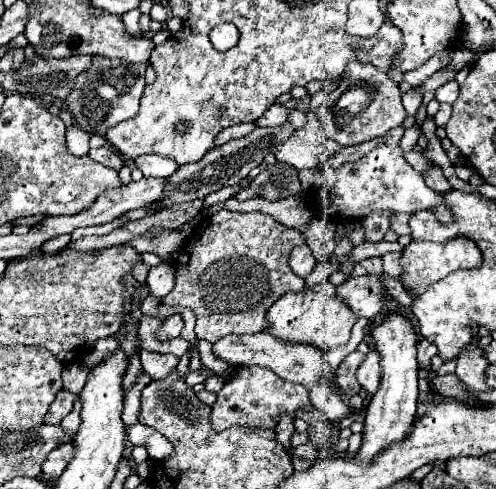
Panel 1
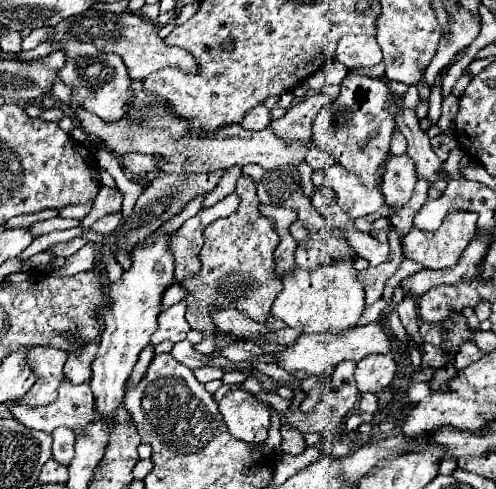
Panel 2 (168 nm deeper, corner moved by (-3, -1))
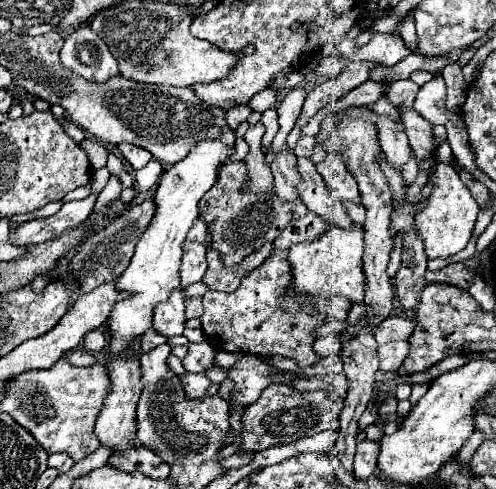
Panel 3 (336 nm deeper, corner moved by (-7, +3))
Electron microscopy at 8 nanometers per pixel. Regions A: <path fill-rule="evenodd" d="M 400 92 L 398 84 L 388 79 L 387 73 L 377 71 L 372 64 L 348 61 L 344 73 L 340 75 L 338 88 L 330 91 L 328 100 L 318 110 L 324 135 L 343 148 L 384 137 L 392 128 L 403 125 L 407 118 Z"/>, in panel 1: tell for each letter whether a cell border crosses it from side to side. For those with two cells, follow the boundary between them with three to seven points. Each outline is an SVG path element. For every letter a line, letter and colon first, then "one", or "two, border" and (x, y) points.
A: one

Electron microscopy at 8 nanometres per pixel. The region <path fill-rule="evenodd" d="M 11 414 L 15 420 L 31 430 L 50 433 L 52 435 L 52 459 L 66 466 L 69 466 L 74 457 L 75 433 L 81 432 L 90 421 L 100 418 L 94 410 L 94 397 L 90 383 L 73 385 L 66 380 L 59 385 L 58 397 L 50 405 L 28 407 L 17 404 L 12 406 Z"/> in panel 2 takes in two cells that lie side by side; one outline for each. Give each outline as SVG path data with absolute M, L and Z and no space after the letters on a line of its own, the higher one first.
M63 380L58 388L58 397L50 405L39 407L28 407L21 404L12 406L11 414L15 420L31 430L51 433L59 427L68 427L73 432L81 432L87 423L95 421L100 416L94 410L94 397L90 383L73 385L70 381Z
M63 426L50 434L52 435L52 459L58 461L59 464L69 466L74 457L75 432Z

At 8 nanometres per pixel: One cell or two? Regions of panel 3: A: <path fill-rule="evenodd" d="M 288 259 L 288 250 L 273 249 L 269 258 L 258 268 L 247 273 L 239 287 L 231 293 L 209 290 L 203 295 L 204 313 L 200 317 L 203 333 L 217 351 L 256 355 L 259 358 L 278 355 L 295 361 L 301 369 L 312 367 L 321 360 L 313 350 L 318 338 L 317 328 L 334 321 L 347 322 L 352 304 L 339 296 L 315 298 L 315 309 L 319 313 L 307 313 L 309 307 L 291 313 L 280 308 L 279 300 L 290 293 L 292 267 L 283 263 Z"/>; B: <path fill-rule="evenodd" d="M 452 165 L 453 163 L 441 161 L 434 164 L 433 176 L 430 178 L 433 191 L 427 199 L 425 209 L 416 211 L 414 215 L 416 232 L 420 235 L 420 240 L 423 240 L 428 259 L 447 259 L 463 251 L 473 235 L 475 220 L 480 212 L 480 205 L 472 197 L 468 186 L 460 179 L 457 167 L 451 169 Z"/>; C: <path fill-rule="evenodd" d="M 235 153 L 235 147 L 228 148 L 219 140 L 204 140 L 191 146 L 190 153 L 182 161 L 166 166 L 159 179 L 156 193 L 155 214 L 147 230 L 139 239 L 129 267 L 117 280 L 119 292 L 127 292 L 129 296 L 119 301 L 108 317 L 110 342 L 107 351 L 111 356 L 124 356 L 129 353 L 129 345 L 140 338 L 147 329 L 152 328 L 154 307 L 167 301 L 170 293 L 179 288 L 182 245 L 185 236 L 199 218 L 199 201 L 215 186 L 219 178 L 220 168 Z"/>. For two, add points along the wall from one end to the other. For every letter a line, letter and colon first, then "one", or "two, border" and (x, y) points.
A: one
B: one
C: one

